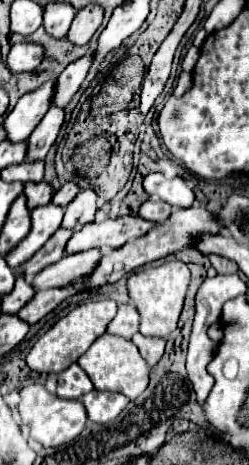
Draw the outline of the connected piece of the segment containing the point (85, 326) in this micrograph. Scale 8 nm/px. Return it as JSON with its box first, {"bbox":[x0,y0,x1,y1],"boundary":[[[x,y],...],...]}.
{"bbox":[26,299,116,373],"boundary":[[[104,299],[104,301],[86,301],[80,303],[78,307],[74,307],[68,315],[60,317],[30,349],[26,363],[32,371],[38,373],[60,373],[66,367],[70,367],[72,363],[78,361],[78,357],[94,343],[94,339],[98,339],[108,323],[114,319],[116,315],[116,301],[112,299]]]}

